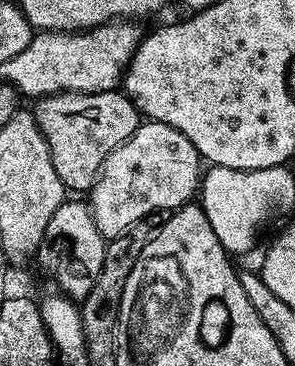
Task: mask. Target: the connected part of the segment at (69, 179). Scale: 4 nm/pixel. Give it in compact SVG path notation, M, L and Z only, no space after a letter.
M126 92L110 93L56 93L53 97L38 98L33 112L39 129L49 143L49 155L53 155L53 167L57 167L57 175L61 175L64 190L76 189L76 194L86 194L94 186L99 177L105 159L115 148L121 147L141 124L141 110Z

